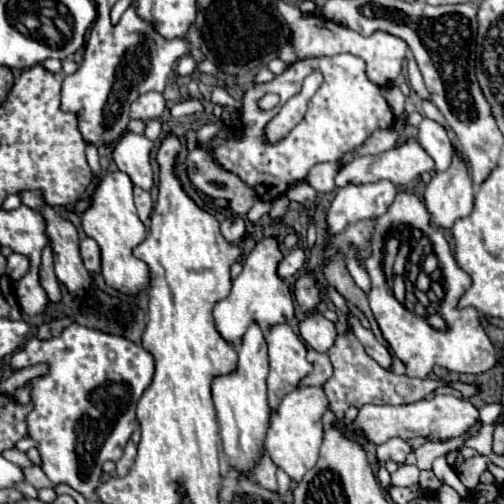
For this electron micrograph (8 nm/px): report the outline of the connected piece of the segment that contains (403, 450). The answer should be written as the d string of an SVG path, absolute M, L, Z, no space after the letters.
M390 438L388 442L378 446L376 458L378 458L378 462L394 460L396 464L402 464L410 452L412 452L412 448L408 442L404 442L402 438Z

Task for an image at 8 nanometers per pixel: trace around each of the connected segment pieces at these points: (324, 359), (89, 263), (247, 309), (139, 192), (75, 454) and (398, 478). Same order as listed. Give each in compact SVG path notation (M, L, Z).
M308 348L308 362L314 364L314 370L300 380L300 386L322 386L332 376L332 364L326 354L320 354Z
M92 238L80 242L80 256L88 272L100 272L100 248Z
M268 236L256 242L254 250L248 254L242 272L232 280L232 290L230 294L220 300L214 306L214 320L218 332L230 342L230 344L240 344L242 334L250 326L250 322L258 322L264 330L272 324L284 324L290 322L294 316L294 304L292 304L292 294L286 282L276 274L276 268L280 260L284 258L280 250L280 238L278 236Z
M136 186L134 188L134 200L136 200L136 208L138 208L138 218L142 222L146 222L152 214L152 196L150 196L150 192Z
M70 324L60 336L48 340L30 336L26 344L10 358L12 370L22 370L36 364L48 366L48 372L28 382L34 408L30 410L26 422L28 422L28 436L38 442L38 452L42 456L42 470L54 484L60 482L70 484L86 500L98 500L94 490L100 484L102 476L100 466L106 460L112 462L120 460L126 442L138 428L136 402L140 400L144 390L152 384L154 358L142 346L136 346L134 342L122 336L112 336L86 326Z
M402 464L402 466L392 474L390 484L392 484L392 486L406 486L406 488L410 488L410 486L416 486L416 484L418 484L418 476L420 476L420 470L418 470L416 466L406 466L406 464Z

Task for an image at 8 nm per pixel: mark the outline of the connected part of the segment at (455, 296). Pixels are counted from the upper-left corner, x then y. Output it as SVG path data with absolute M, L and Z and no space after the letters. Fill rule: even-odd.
M398 192L396 200L392 206L374 222L374 230L370 236L370 256L366 256L364 266L370 274L372 288L368 292L370 298L370 308L374 312L374 318L382 330L384 340L392 348L394 356L398 356L404 366L406 374L412 378L426 378L434 366L448 368L452 372L466 372L466 374L480 374L490 370L496 364L496 354L494 348L486 336L486 332L480 326L478 312L458 312L456 304L460 296L470 288L470 276L456 264L450 244L444 236L444 232L438 226L432 226L428 208L424 202L414 194L414 192ZM428 254L436 254L438 258L438 270L440 270L440 280L438 286L418 286L422 274L422 262Z

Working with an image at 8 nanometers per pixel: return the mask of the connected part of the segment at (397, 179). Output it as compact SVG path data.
M406 138L388 152L382 152L382 154L376 154L376 156L354 158L350 164L342 166L336 174L336 186L346 186L348 182L352 182L352 184L376 182L376 180L382 180L382 178L394 182L396 186L406 186L410 180L418 178L422 172L432 172L432 170L434 170L434 162L428 156L428 152L420 146L420 142L416 138Z

